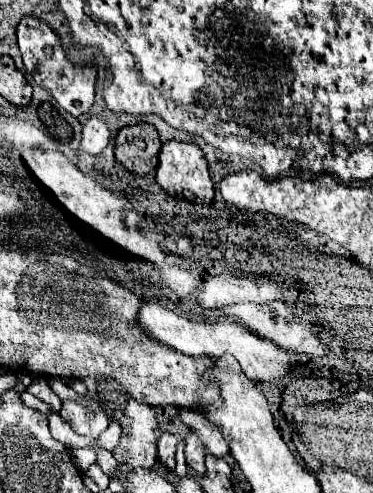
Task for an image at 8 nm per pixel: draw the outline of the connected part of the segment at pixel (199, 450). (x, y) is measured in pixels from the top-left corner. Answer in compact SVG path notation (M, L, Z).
M191 433L187 437L187 441L185 441L185 457L187 457L187 465L195 473L199 473L199 475L205 473L205 447L203 447L197 433Z

